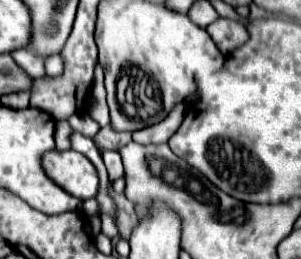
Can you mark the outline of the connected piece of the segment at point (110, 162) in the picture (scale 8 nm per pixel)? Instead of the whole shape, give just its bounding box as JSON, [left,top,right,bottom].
[103,151,123,183]

